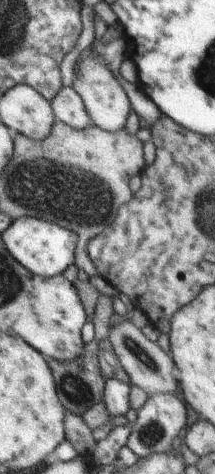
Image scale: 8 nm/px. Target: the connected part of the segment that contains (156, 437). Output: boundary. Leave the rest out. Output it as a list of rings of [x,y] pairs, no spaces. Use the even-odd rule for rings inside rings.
[[[170,392],[155,393],[148,396],[145,404],[137,410],[137,417],[126,445],[139,458],[170,451],[172,450],[172,444],[178,442],[178,434],[184,426],[186,427],[184,402]]]

